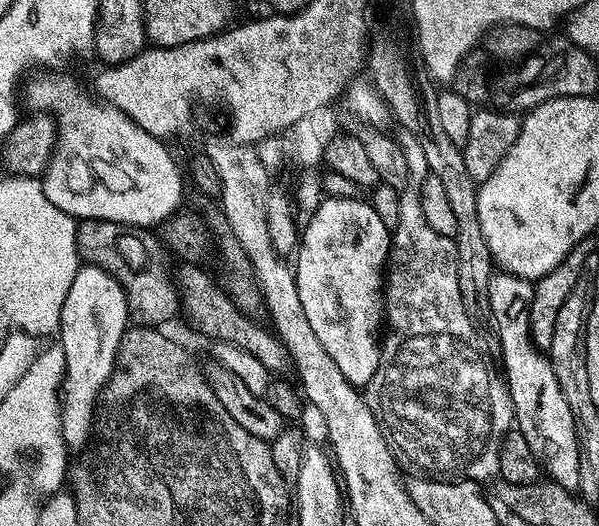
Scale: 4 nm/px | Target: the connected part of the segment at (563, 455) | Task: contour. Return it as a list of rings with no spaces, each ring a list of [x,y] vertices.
[[[506,272],[492,273],[488,284],[488,300],[491,309],[491,322],[494,332],[500,338],[498,353],[503,356],[501,370],[507,379],[507,391],[513,400],[515,422],[517,428],[529,440],[529,448],[533,448],[533,456],[537,456],[540,467],[549,473],[550,481],[564,486],[569,491],[579,490],[579,441],[575,431],[575,417],[569,412],[569,404],[565,404],[565,396],[561,392],[561,384],[557,384],[557,376],[551,367],[551,359],[538,352],[531,343],[529,332],[529,308],[533,304],[534,285],[521,276],[513,276]]]

